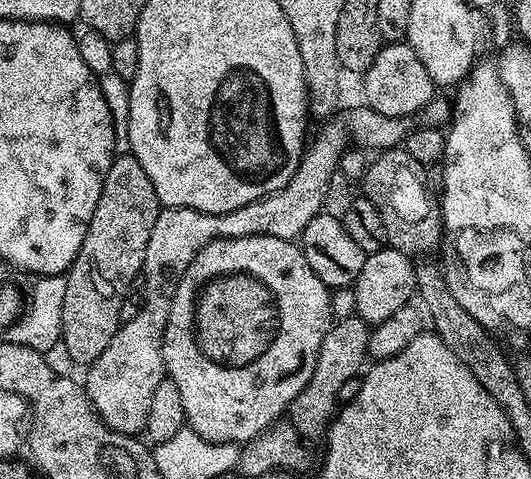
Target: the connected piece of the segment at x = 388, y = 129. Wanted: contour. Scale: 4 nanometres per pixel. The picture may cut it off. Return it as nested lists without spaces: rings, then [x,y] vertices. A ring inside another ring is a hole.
[[[366,104],[359,105],[341,122],[328,120],[321,125],[324,127],[316,140],[307,145],[300,166],[286,188],[270,196],[250,200],[250,204],[242,204],[242,208],[234,208],[234,212],[225,214],[207,214],[185,206],[166,206],[161,209],[158,220],[154,220],[150,240],[146,243],[146,260],[142,271],[145,294],[137,315],[129,322],[121,321],[110,344],[106,344],[106,352],[102,352],[102,356],[98,356],[98,360],[87,367],[88,379],[82,382],[97,418],[101,418],[109,428],[129,436],[139,435],[144,430],[146,412],[150,412],[150,396],[154,396],[154,388],[158,388],[158,384],[162,384],[166,377],[162,340],[166,332],[166,320],[170,318],[172,297],[180,277],[186,268],[190,268],[196,253],[215,238],[278,236],[289,240],[299,239],[306,224],[310,224],[310,220],[314,220],[314,216],[325,209],[324,201],[328,194],[324,191],[324,185],[331,180],[332,173],[337,173],[340,157],[349,149],[348,134],[359,149],[379,152],[399,147],[405,136],[414,129],[411,117],[382,116]]]

